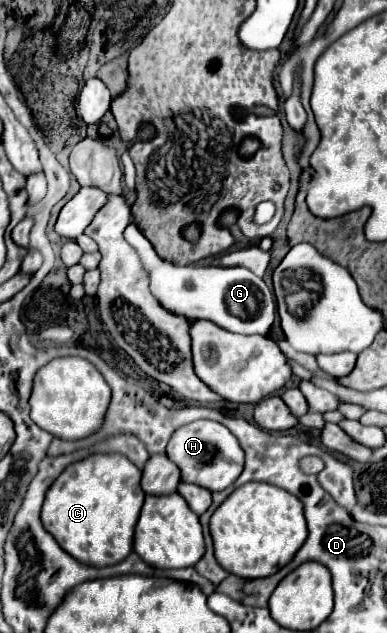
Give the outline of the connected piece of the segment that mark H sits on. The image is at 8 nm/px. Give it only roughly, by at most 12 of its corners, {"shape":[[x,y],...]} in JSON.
{"shape":[[219,422],[177,428],[167,456],[211,492],[243,472],[243,448]]}

